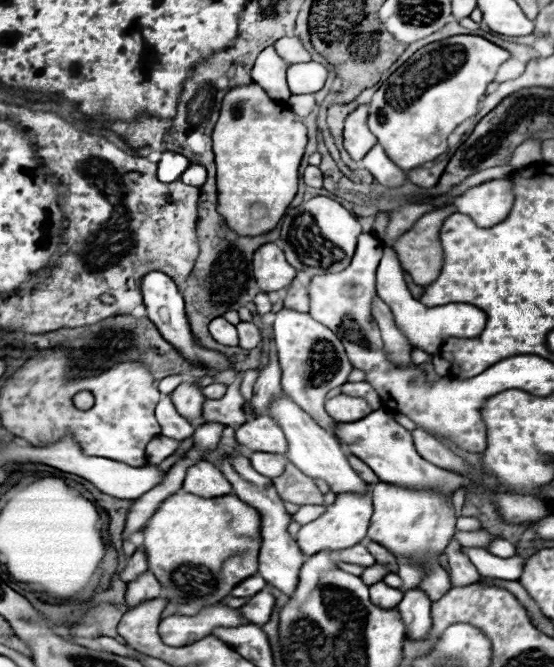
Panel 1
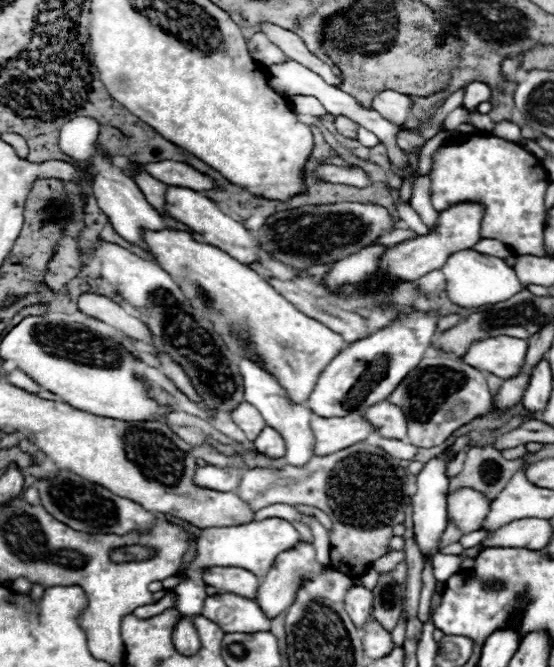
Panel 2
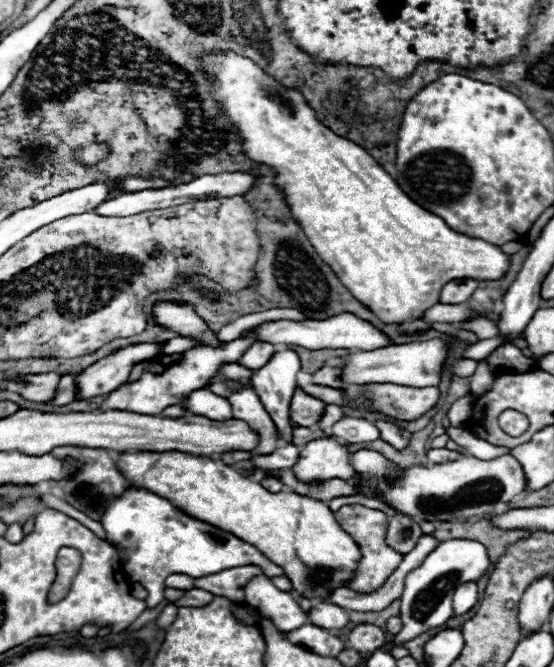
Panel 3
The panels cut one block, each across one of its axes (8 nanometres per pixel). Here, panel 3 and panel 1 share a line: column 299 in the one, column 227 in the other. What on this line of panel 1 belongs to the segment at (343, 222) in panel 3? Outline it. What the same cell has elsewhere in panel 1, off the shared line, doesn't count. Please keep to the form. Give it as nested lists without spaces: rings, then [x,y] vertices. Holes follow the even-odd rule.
[[[250,82],[234,86],[224,96],[212,138],[218,168],[218,212],[222,212],[226,224],[242,236],[260,236],[262,232],[274,230],[298,192],[298,168],[306,152],[308,128],[296,120],[286,102],[268,98],[256,82]]]

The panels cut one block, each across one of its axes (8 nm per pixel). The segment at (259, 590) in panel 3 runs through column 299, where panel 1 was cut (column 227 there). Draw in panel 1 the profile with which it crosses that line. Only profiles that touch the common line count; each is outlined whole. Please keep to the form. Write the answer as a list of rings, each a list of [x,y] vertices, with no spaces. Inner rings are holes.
[[[224,602],[216,606],[204,606],[194,616],[168,616],[160,622],[160,638],[166,646],[186,646],[204,636],[208,636],[214,628],[234,628],[242,626],[248,620],[242,618],[238,608],[230,608]]]

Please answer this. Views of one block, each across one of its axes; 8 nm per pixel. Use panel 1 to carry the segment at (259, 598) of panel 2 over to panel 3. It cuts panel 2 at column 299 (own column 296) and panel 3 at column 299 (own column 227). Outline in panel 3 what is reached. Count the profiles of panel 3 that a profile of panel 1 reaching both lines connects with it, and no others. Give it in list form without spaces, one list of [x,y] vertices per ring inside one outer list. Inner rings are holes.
[[[336,436],[318,438],[308,442],[300,450],[298,462],[292,466],[294,474],[304,480],[328,480],[328,478],[352,478],[356,476],[350,464],[350,452]]]

